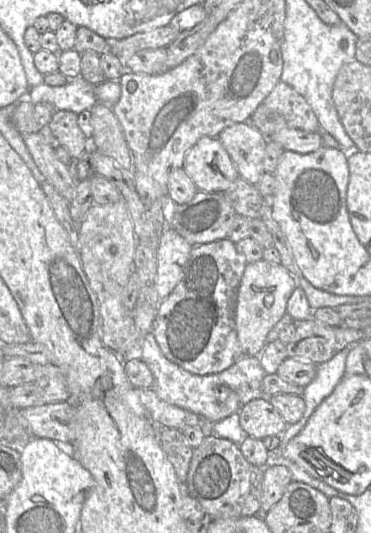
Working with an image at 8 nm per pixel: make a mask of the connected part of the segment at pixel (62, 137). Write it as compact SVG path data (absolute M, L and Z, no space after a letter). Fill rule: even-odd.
M57 110L48 123L59 145L67 148L73 158L90 149L90 139L86 138L78 125L78 115L68 110Z

